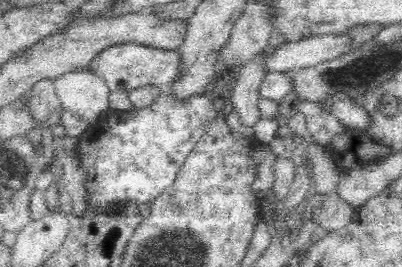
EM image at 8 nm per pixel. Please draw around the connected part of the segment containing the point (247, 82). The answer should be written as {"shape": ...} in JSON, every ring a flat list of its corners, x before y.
{"shape":[[264,52,259,53,254,60,235,72,236,84,230,93,227,106,232,109,233,114,238,115,238,122,244,127,254,127,260,121,260,95,257,94,257,89,260,89,264,75,268,74,262,61,264,61]]}

